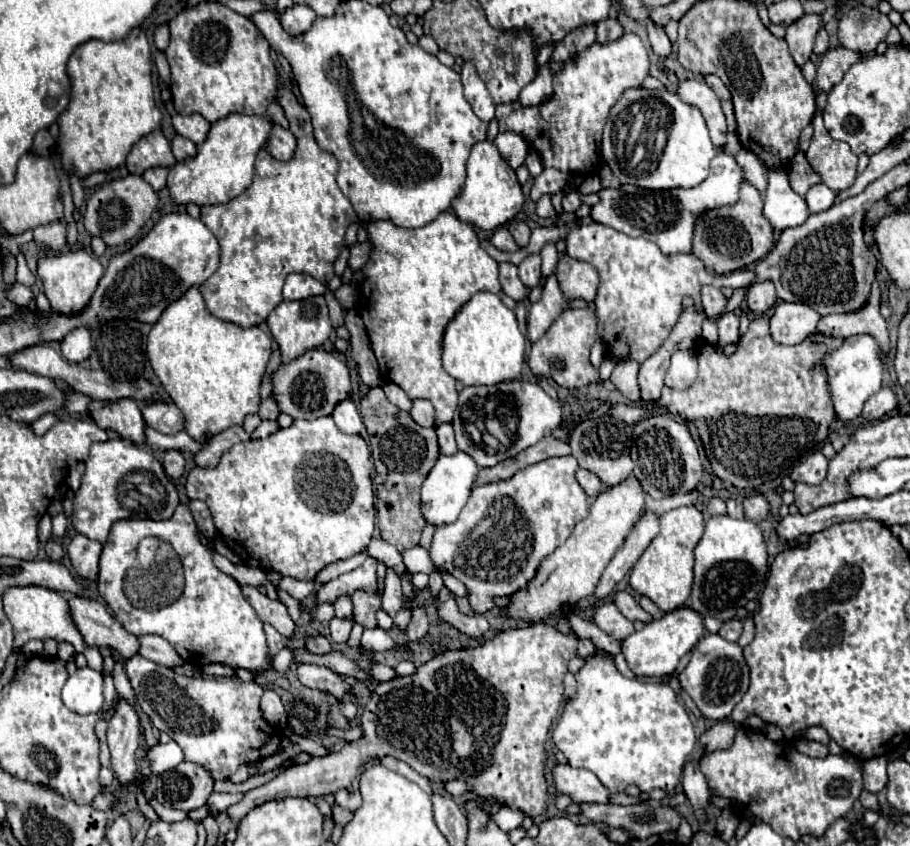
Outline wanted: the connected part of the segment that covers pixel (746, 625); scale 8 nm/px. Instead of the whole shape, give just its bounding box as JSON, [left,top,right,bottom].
[737,617,755,647]

